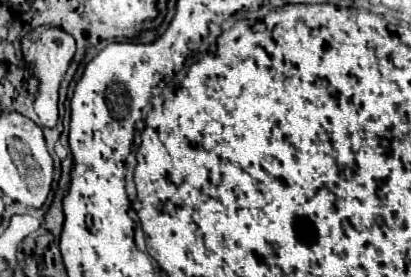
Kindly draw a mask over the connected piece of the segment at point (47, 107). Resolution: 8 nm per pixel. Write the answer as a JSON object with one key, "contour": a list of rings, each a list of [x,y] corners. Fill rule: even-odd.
{"contour":[[[42,26],[38,30],[28,32],[28,36],[22,38],[22,52],[24,52],[24,60],[26,64],[36,72],[38,80],[40,80],[40,88],[38,88],[38,98],[34,102],[34,110],[38,114],[38,118],[42,120],[44,128],[54,128],[58,122],[58,88],[60,82],[74,58],[76,52],[76,42],[70,34],[66,34],[62,28],[52,28],[52,26]]]}

